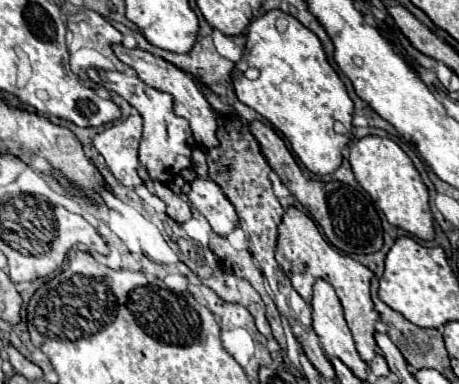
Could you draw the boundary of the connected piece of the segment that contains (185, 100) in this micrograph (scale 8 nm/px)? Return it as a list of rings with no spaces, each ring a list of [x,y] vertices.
[[[114,45],[114,53],[118,55],[118,59],[126,65],[130,65],[138,77],[148,85],[148,87],[154,87],[158,91],[166,91],[174,97],[174,113],[188,119],[190,123],[190,129],[194,133],[194,139],[200,147],[218,147],[218,137],[216,137],[216,129],[218,129],[218,123],[216,123],[216,113],[214,109],[210,107],[210,103],[206,101],[206,97],[198,91],[198,87],[194,85],[192,77],[182,71],[180,67],[176,67],[174,63],[170,61],[164,61],[162,57],[154,57],[152,53],[148,51],[142,51],[142,49],[126,49],[124,45]]]

